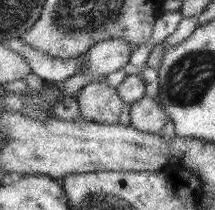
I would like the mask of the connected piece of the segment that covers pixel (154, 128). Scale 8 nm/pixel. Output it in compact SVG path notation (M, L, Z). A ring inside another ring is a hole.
M147 95L130 105L130 118L133 128L151 134L160 134L161 128L168 121L168 116L158 101Z

